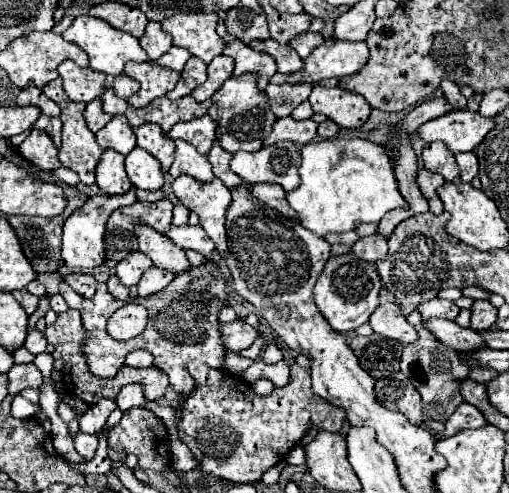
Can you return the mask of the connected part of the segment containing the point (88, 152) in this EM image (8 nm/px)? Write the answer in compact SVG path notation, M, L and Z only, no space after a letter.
M56 78L52 80L46 88L44 88L44 94L48 98L52 98L60 108L62 108L62 114L60 114L60 120L62 120L62 146L60 146L60 162L62 166L74 170L78 176L80 176L80 182L82 184L96 184L96 164L102 156L102 150L100 146L96 144L94 140L94 134L90 132L90 128L86 126L84 122L84 104L82 102L70 102L68 96L64 94L64 88L62 88L62 80Z

